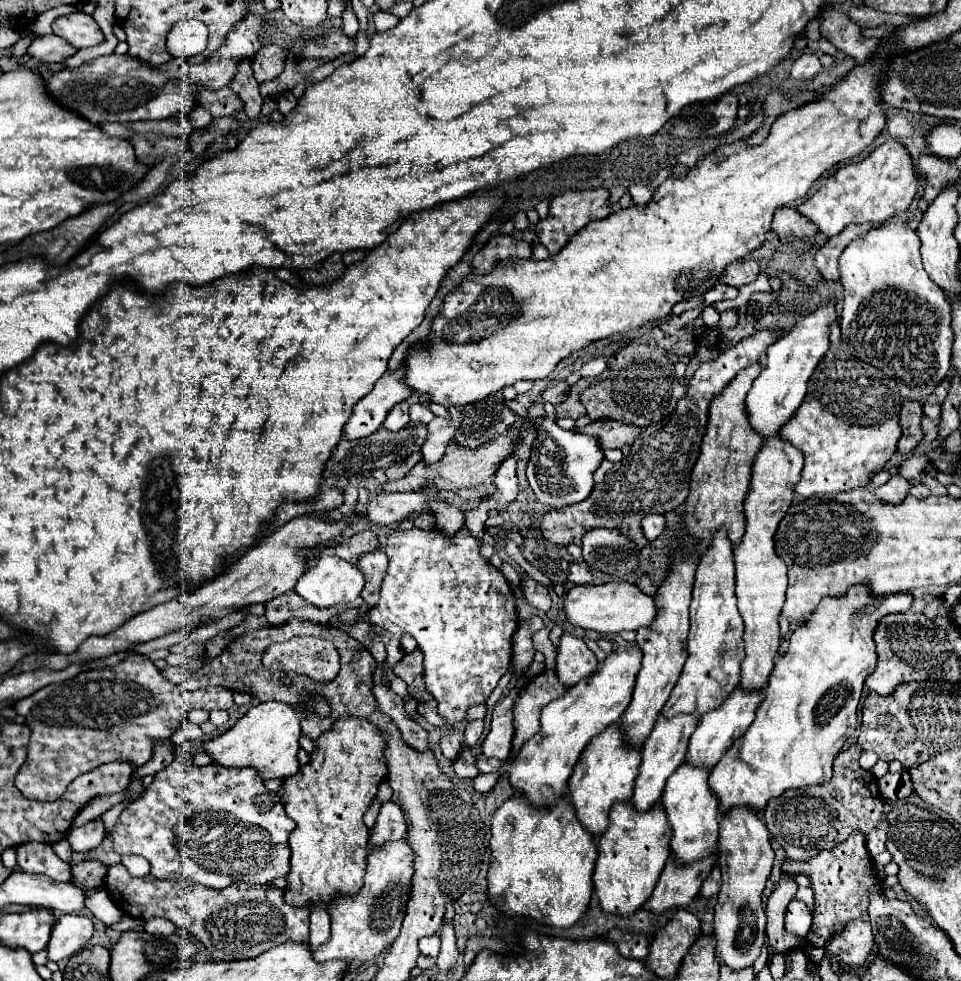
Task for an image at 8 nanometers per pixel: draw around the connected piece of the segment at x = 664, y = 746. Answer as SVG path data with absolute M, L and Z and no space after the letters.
M677 716L677 718L657 718L653 732L645 740L641 748L641 764L639 764L639 776L635 778L635 788L633 788L633 798L631 804L635 806L637 812L647 812L653 808L665 788L667 778L683 764L685 752L687 752L687 742L693 730L697 728L697 718L689 716Z

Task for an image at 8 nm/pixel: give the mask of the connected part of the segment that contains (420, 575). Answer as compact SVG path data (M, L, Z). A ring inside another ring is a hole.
M463 526L455 536L447 536L441 530L395 530L387 536L385 554L389 556L389 570L383 578L379 604L369 612L369 622L387 630L389 634L409 634L417 640L423 652L423 680L427 692L437 700L437 712L453 730L465 722L467 710L489 698L499 678L509 670L511 660L511 638L517 630L515 594L505 580L503 572L497 570L481 554L481 540L471 536L469 528Z

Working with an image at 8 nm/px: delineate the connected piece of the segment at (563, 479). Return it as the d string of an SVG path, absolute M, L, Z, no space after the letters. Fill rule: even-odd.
M545 404L547 420L537 430L537 440L533 442L531 458L527 464L527 478L539 502L561 508L585 500L593 490L593 472L603 460L603 450L597 440L591 436L581 436L569 430L563 430L553 420L553 404Z

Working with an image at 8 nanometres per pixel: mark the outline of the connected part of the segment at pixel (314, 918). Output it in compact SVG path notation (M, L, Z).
M313 908L309 920L311 920L311 926L309 926L309 930L311 930L309 948L315 952L331 936L331 932L329 932L329 912L325 908Z

